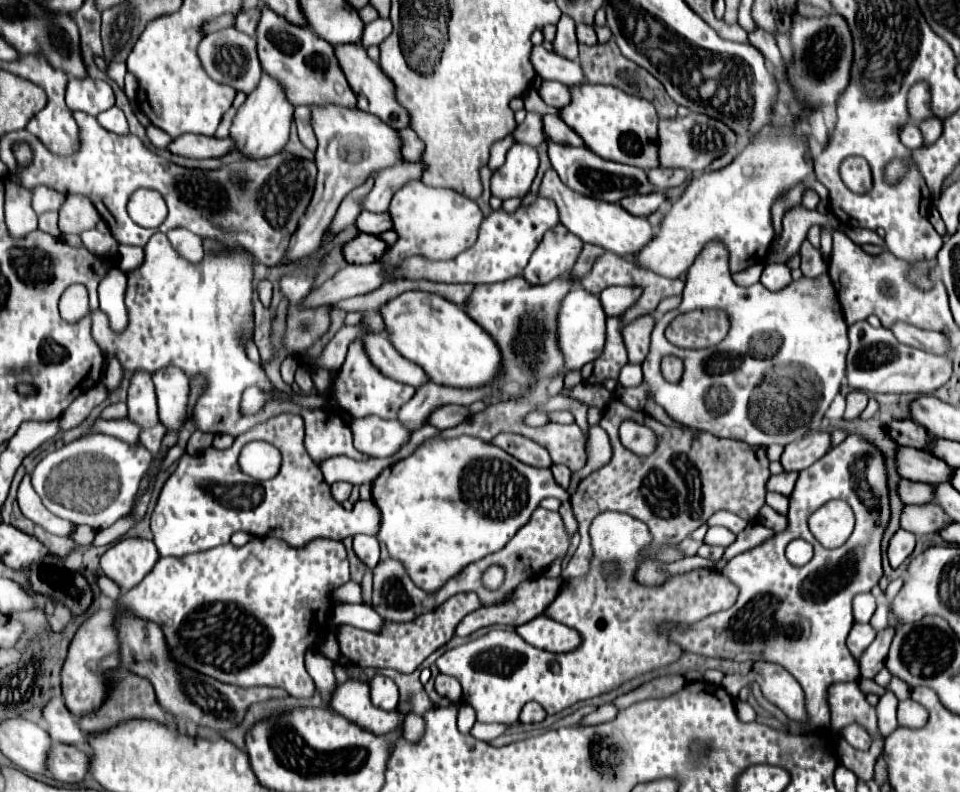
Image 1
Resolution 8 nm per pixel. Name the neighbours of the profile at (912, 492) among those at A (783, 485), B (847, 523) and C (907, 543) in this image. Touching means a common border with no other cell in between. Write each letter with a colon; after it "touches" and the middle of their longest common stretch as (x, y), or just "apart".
A: apart
B: apart
C: apart

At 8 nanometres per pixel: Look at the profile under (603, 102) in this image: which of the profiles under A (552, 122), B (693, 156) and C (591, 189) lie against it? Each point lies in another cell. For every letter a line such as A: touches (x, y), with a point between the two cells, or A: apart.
A: touches (573, 129)
B: touches (657, 143)
C: touches (614, 160)

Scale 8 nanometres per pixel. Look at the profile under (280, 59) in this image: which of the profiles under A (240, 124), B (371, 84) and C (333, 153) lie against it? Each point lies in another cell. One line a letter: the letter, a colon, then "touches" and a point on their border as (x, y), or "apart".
A: touches (283, 86)
B: touches (346, 77)
C: touches (335, 105)

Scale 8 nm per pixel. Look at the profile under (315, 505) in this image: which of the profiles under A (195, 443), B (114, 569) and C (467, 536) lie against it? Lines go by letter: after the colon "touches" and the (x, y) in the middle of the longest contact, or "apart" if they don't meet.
A: touches (198, 453)
B: touches (156, 548)
C: touches (379, 514)

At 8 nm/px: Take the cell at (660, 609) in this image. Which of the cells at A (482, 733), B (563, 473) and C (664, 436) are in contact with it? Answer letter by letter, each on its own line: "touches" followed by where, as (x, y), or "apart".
A: touches (493, 722)
B: apart
C: touches (623, 513)

